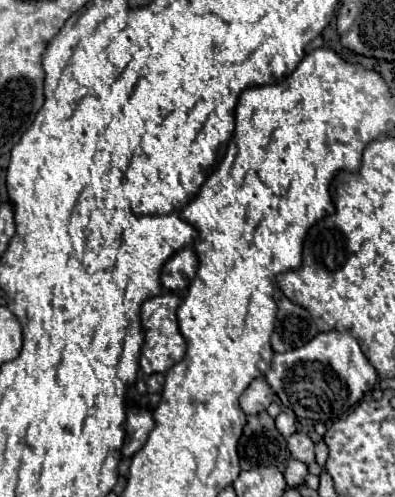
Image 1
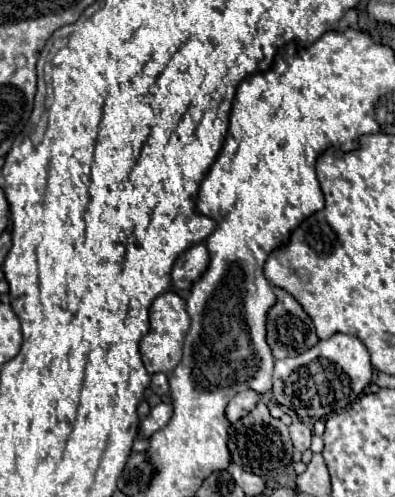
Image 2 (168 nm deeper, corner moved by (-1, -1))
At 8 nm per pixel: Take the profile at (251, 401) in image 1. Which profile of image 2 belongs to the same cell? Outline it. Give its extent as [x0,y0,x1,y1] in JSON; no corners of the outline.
[226,390,262,424]

